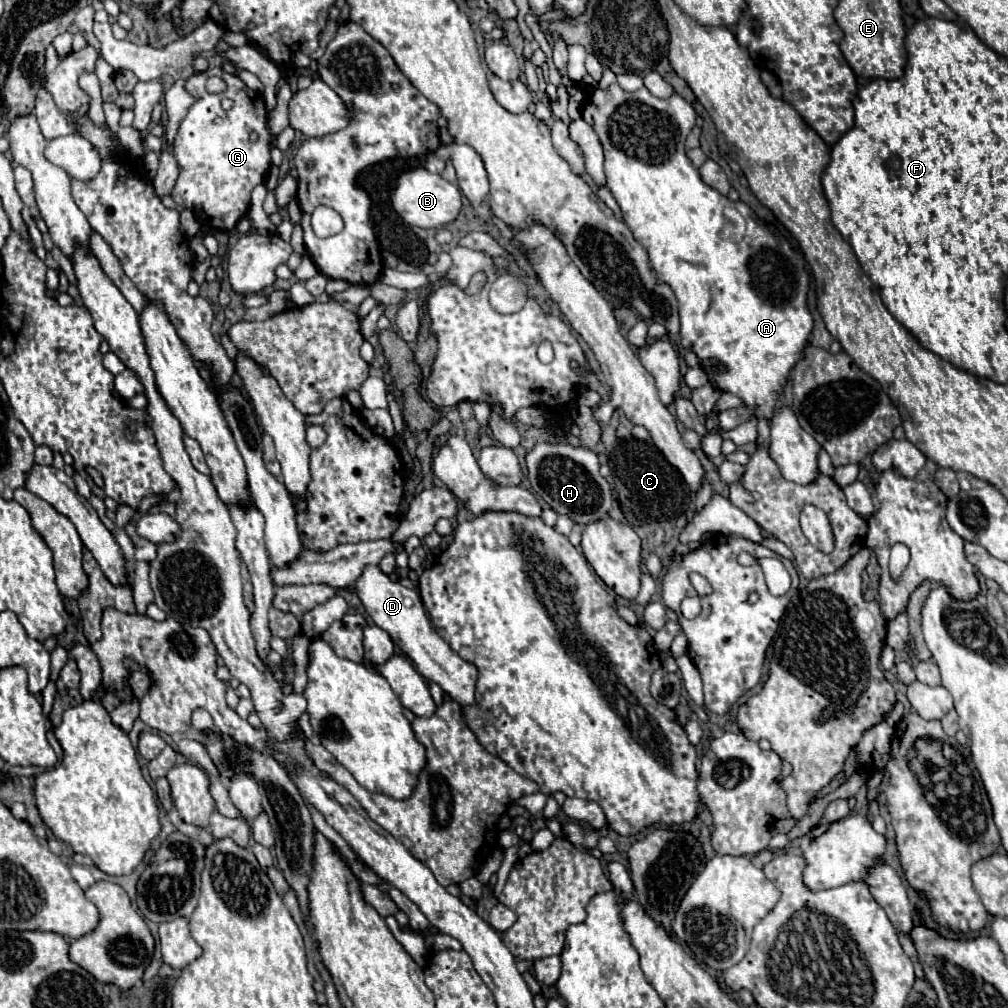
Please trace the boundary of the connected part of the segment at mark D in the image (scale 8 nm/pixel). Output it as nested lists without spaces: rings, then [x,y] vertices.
[[[367,564],[367,568],[363,568],[359,580],[355,582],[355,590],[357,590],[357,596],[363,602],[365,612],[371,616],[371,620],[379,628],[383,628],[391,634],[393,642],[403,650],[403,654],[409,660],[413,660],[417,670],[427,680],[437,682],[461,706],[467,706],[467,704],[475,702],[473,692],[475,692],[475,682],[477,682],[477,668],[473,664],[461,660],[449,648],[449,644],[443,638],[437,636],[437,632],[429,624],[423,600],[421,600],[417,590],[395,584],[387,574],[381,572],[379,566],[373,566],[373,564]]]

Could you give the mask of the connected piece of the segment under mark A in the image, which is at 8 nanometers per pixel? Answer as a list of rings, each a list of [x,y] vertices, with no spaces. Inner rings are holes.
[[[615,82],[609,88],[593,88],[587,100],[583,118],[593,124],[603,144],[607,188],[617,200],[635,240],[649,252],[655,274],[673,288],[679,302],[681,346],[693,350],[699,358],[719,360],[727,372],[713,372],[715,386],[739,396],[745,404],[757,404],[755,414],[771,418],[787,374],[801,358],[801,350],[813,328],[813,318],[807,310],[809,274],[803,270],[801,252],[787,240],[777,240],[769,230],[759,226],[747,204],[731,202],[701,180],[699,170],[685,152],[685,138],[695,128],[697,114],[679,94],[657,98],[647,88],[625,92]],[[727,206],[739,210],[747,220],[747,232],[741,242],[733,237],[733,230],[721,230]]]

